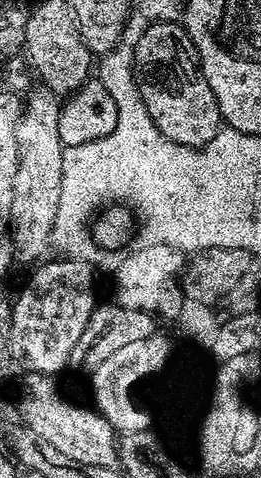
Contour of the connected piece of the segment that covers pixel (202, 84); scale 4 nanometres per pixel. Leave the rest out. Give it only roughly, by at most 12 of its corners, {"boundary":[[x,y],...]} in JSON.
{"boundary":[[151,20],[132,76],[168,141],[200,149],[223,128],[192,39]]}

